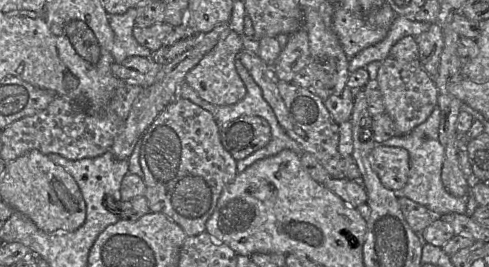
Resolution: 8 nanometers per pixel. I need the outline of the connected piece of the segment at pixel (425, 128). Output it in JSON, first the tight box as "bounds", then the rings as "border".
{"bounds":[378,105,468,217],"border":[[[437,105],[428,119],[416,126],[410,133],[389,138],[378,145],[396,146],[404,148],[409,153],[410,170],[406,185],[398,193],[410,200],[427,207],[435,216],[440,217],[448,213],[466,213],[468,195],[456,197],[447,191],[442,182],[442,167],[445,157],[445,148],[439,141],[439,128],[441,123],[441,111]]]}

